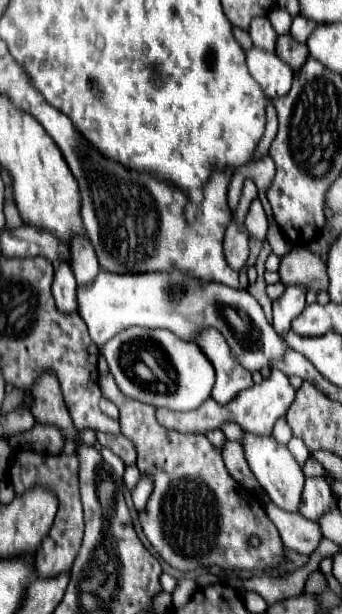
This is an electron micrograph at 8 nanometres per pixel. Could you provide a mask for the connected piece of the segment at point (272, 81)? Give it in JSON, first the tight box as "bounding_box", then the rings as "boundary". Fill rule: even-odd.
{"bounding_box":[246,46,292,98],"boundary":[[[254,46],[246,50],[246,66],[250,76],[260,84],[268,98],[278,98],[288,94],[292,84],[292,70],[274,52],[256,50]]]}

